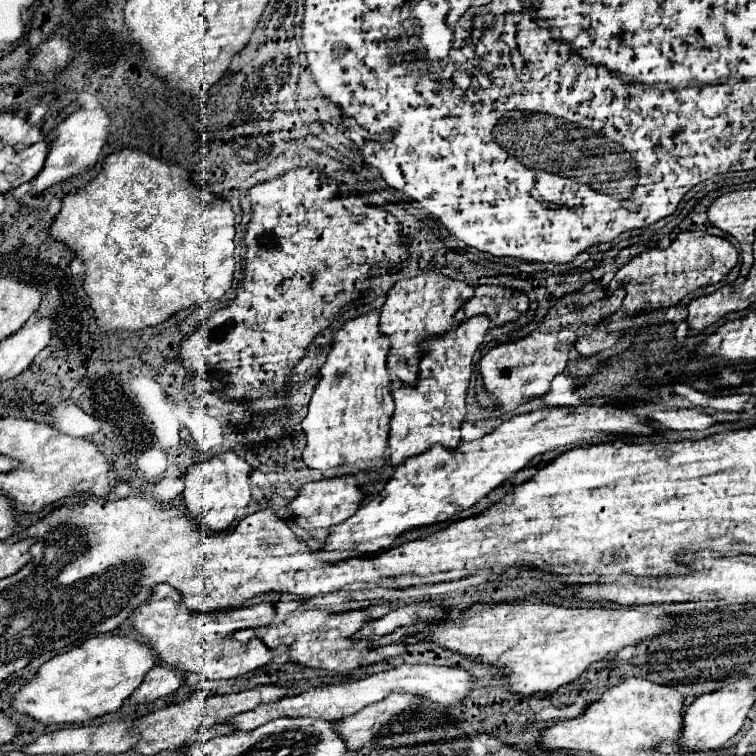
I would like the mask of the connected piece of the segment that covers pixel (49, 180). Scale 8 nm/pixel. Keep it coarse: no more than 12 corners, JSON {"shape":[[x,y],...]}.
{"shape":[[104,109],[56,127],[32,195],[90,171],[106,143]]}

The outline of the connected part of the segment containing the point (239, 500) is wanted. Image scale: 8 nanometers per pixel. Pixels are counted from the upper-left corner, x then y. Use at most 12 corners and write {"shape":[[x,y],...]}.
{"shape":[[232,451],[186,471],[184,505],[204,533],[250,503],[250,465]]}

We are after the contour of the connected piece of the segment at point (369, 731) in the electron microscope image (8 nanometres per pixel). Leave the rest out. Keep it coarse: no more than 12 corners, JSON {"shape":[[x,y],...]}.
{"shape":[[392,693],[340,719],[334,729],[348,751],[360,751],[422,698]]}

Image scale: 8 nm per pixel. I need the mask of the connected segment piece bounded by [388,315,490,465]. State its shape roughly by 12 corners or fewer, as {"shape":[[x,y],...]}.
{"shape":[[488,317],[428,339],[392,389],[390,463],[456,449]]}

